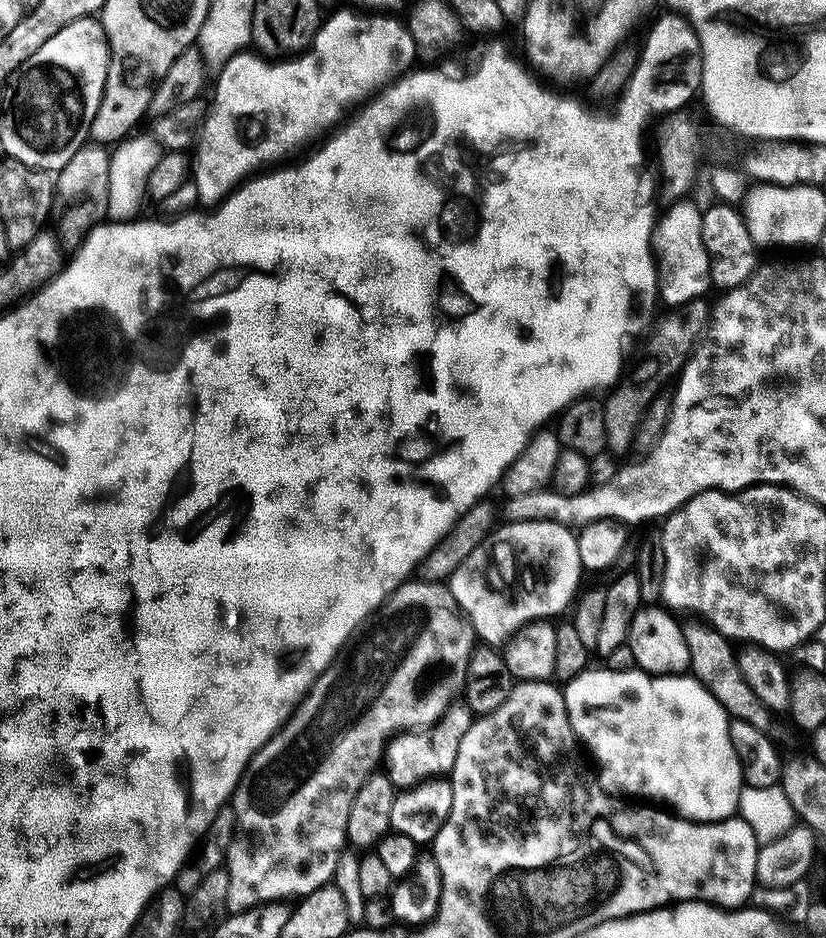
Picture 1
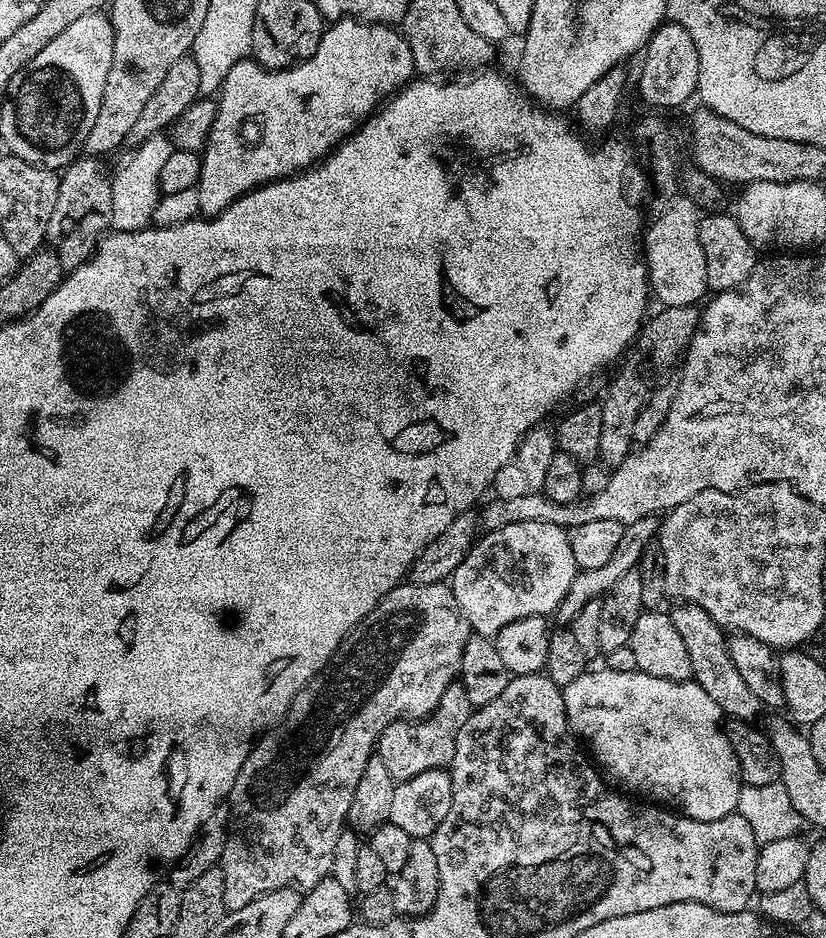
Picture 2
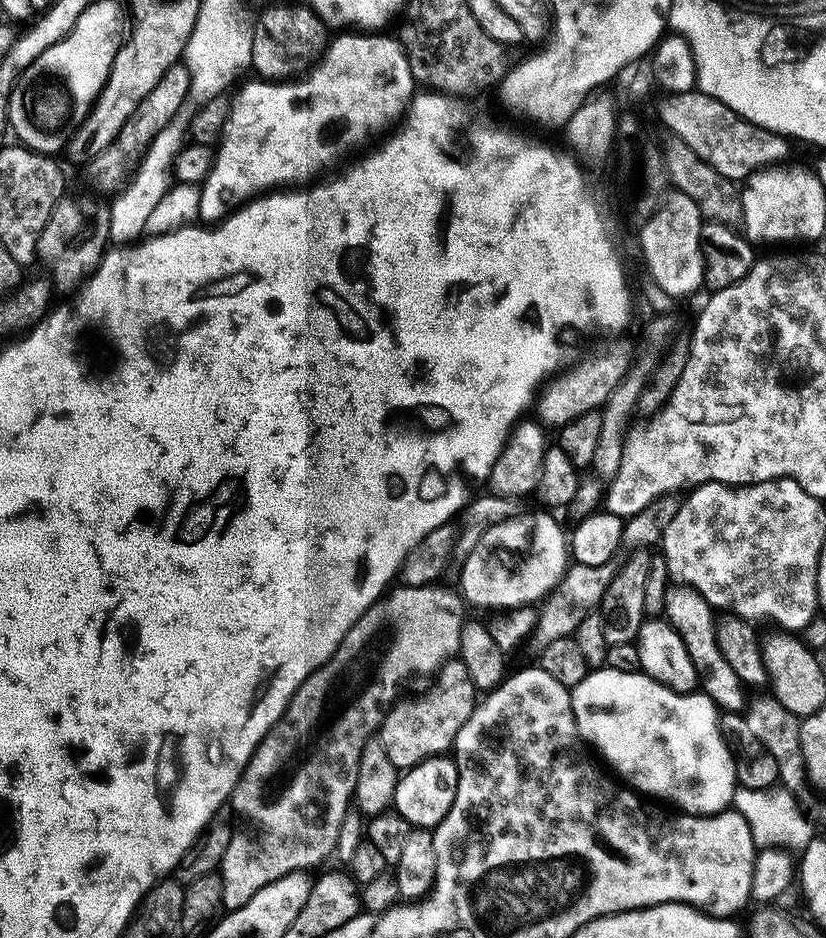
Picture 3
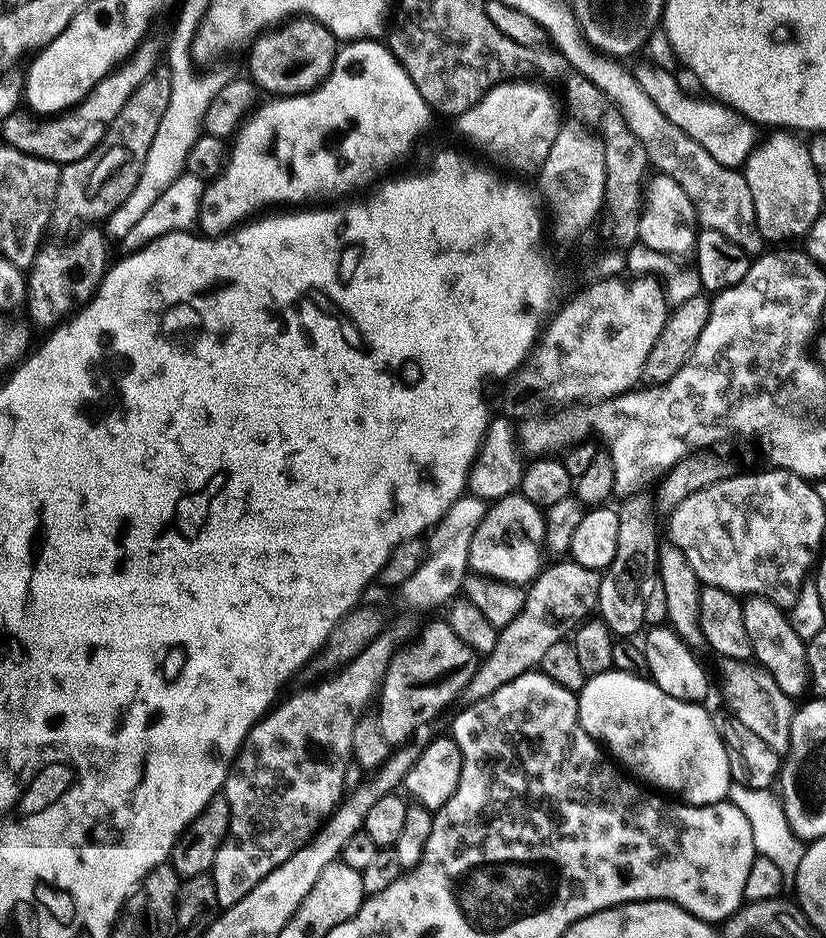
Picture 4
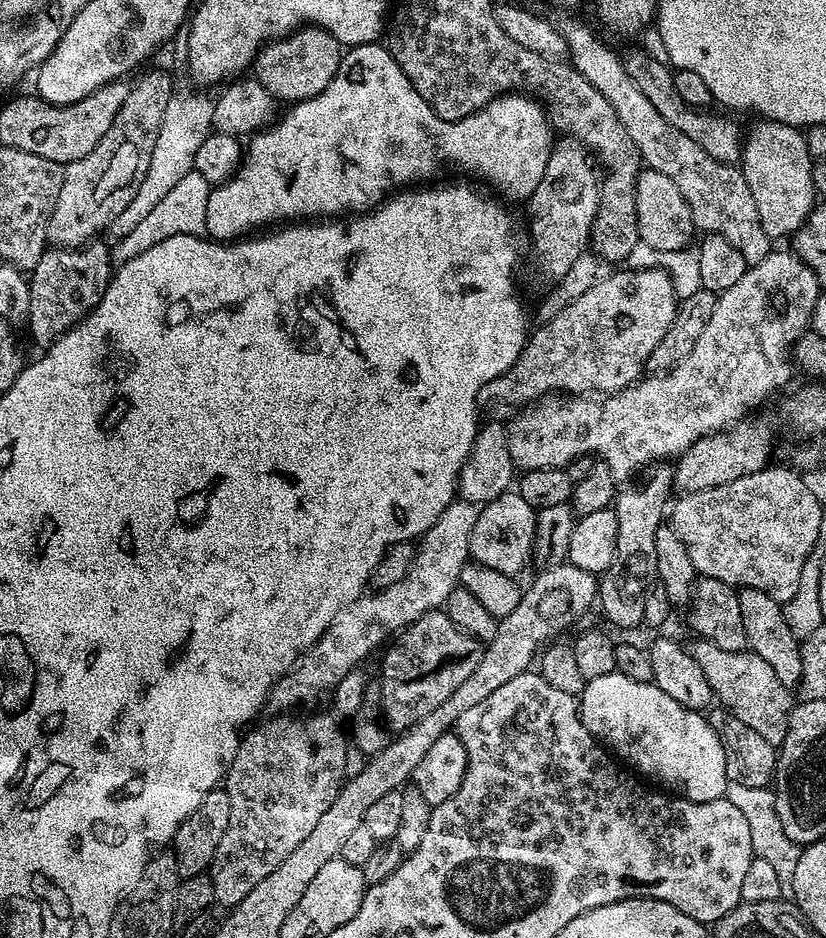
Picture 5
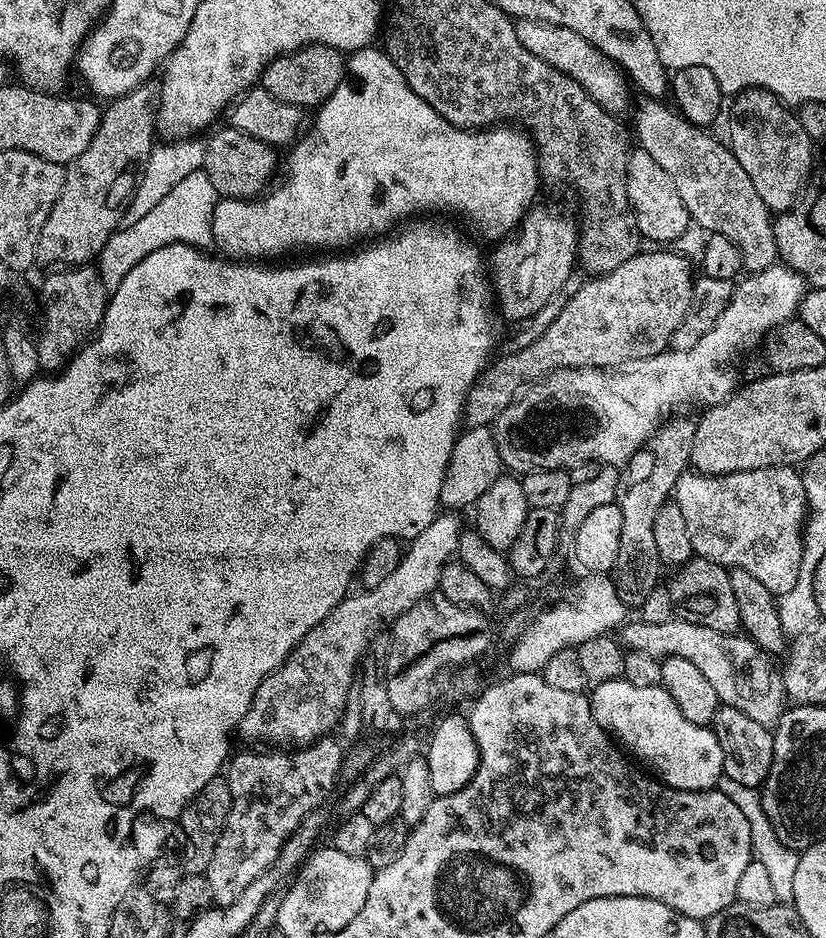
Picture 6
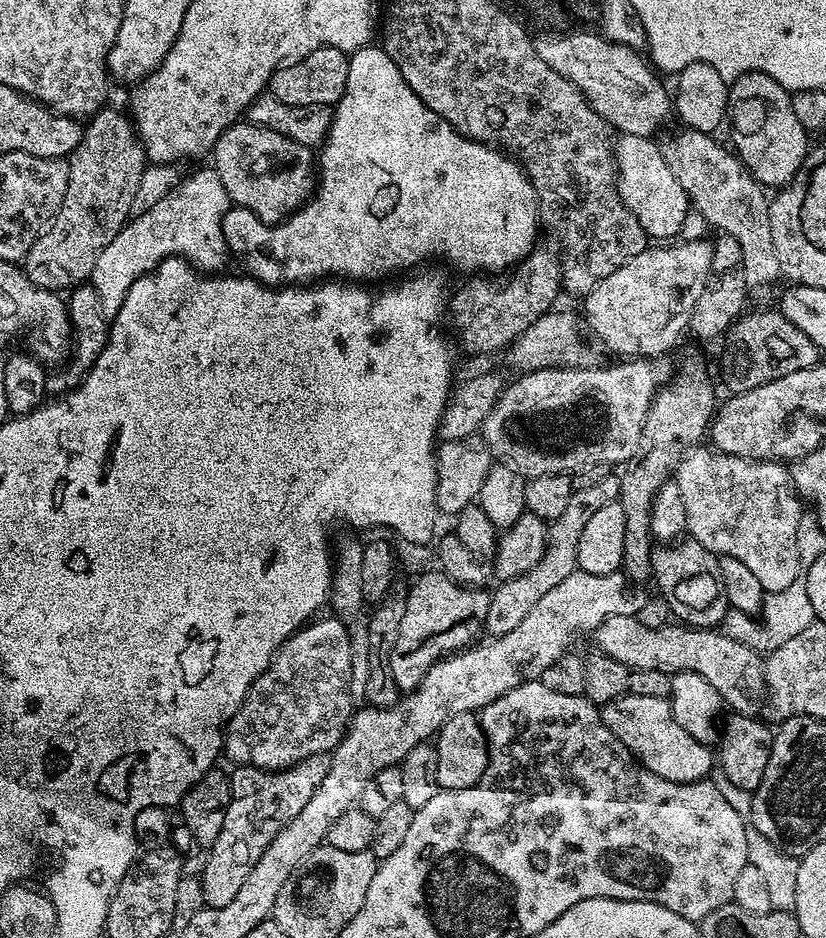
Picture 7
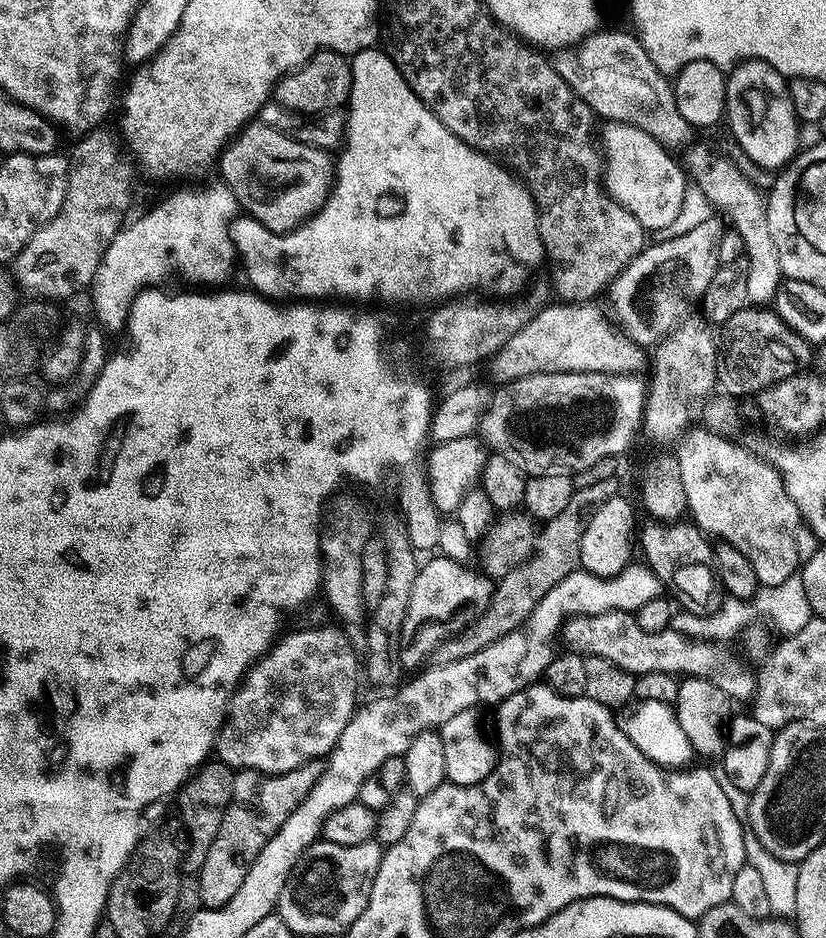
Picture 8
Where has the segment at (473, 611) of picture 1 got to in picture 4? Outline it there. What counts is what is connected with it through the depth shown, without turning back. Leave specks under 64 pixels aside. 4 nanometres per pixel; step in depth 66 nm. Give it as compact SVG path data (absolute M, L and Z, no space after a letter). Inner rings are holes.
M513 494L504 496L489 507L482 518L468 551L468 567L475 575L511 586L527 586L545 567L546 516L534 502Z

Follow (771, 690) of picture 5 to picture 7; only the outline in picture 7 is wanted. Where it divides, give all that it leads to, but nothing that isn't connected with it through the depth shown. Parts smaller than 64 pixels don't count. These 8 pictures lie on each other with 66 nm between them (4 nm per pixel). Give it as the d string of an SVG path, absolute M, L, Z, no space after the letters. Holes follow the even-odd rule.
M611 616L594 629L595 647L599 651L610 654L610 658L618 658L618 662L625 664L630 670L642 668L644 670L662 670L669 674L677 672L702 674L702 678L706 678L706 682L710 682L710 686L714 686L714 690L718 690L718 694L723 698L725 705L729 709L732 708L733 713L759 713L759 708L761 711L766 700L764 691L765 657L759 656L750 645L743 644L742 641L735 640L734 637L727 636L724 632L716 632L720 630L680 624L669 622L663 624L661 628L651 628L650 626L642 626L642 622L636 616Z

